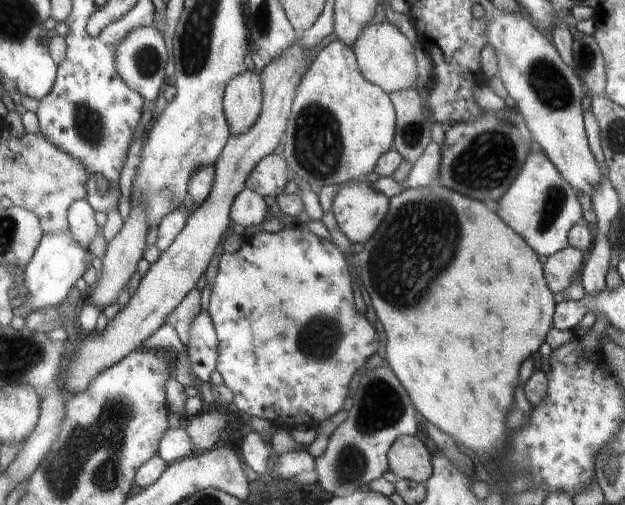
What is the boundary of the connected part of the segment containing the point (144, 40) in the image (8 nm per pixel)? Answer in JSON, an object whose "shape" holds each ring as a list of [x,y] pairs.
{"shape":[[[156,27],[136,28],[122,43],[115,49],[116,69],[121,78],[128,82],[128,86],[139,92],[144,99],[150,100],[150,105],[154,105],[154,100],[158,98],[164,78],[166,78],[166,48],[164,48],[164,38]]]}

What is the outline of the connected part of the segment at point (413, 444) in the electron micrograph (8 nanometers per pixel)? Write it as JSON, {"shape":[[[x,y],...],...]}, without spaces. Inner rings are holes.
{"shape":[[[416,435],[400,437],[387,454],[397,478],[425,484],[434,474],[432,458]]]}

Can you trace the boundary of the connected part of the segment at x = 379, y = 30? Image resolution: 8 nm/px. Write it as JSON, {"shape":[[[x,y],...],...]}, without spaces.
{"shape":[[[387,21],[368,25],[354,46],[359,58],[359,70],[367,82],[378,86],[387,94],[415,87],[417,61],[414,60],[414,46],[396,26]]]}

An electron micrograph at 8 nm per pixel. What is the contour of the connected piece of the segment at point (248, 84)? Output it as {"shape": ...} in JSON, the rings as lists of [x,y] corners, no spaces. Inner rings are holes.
{"shape":[[[255,68],[233,77],[227,83],[223,106],[231,134],[240,135],[251,130],[261,116],[263,94],[263,80]]]}

